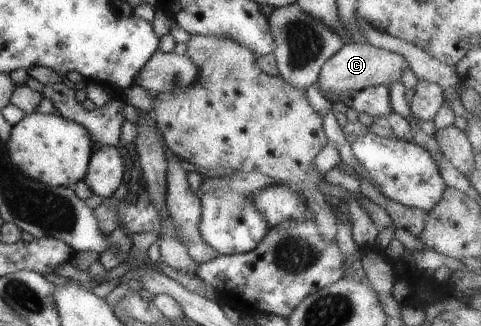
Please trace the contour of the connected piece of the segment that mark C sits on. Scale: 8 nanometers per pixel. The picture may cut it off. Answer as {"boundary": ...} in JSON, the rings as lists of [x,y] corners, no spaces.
{"boundary":[[[366,40],[359,43],[350,42],[322,65],[318,82],[325,92],[325,96],[333,103],[339,100],[339,96],[346,91],[402,83],[406,68],[409,68],[409,62],[400,53],[374,46]]]}

